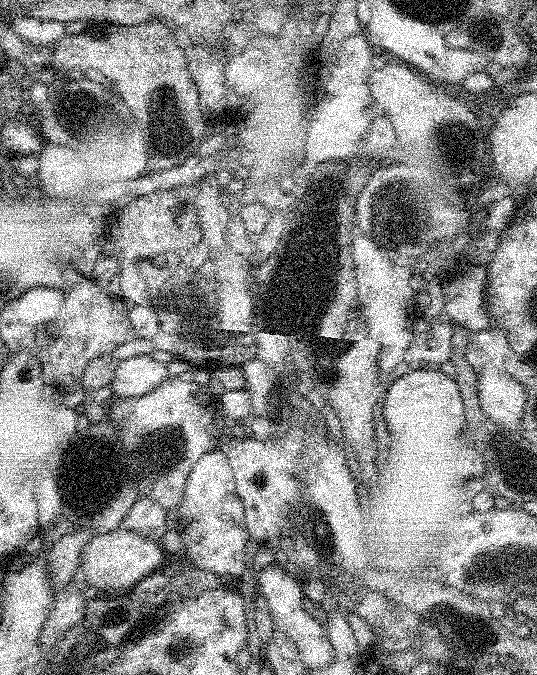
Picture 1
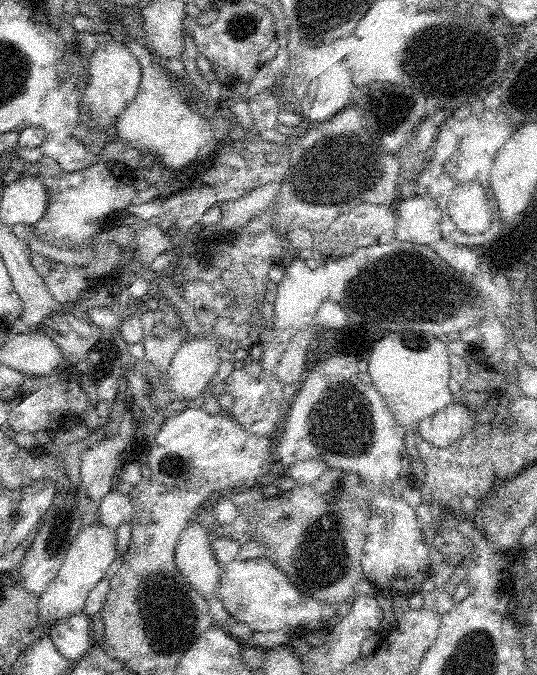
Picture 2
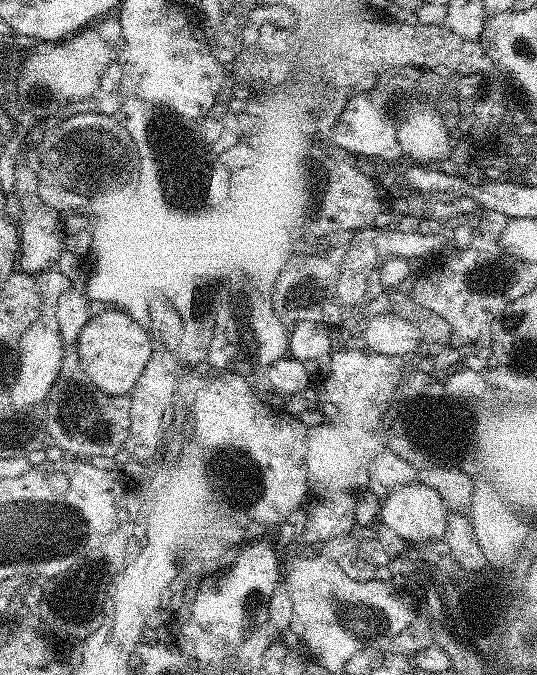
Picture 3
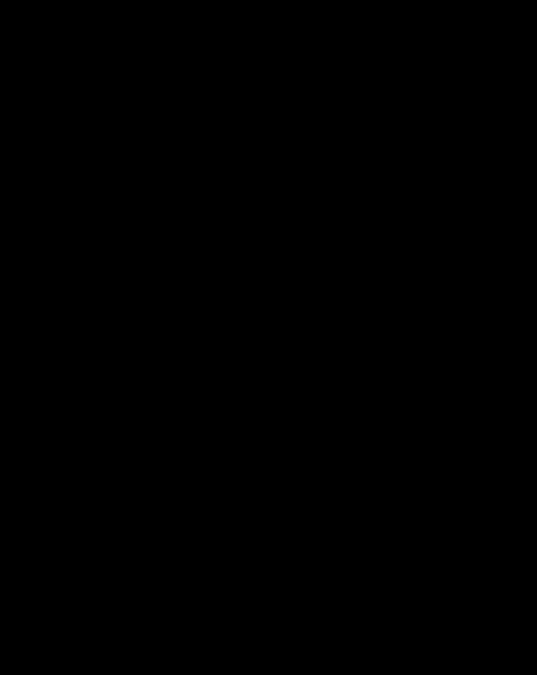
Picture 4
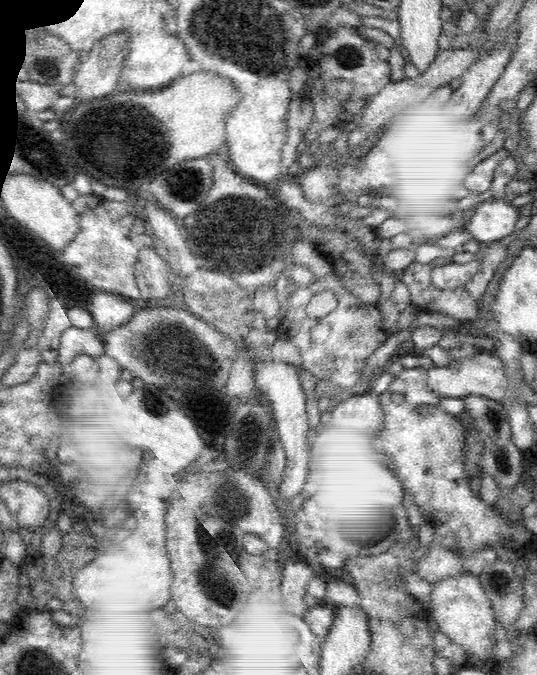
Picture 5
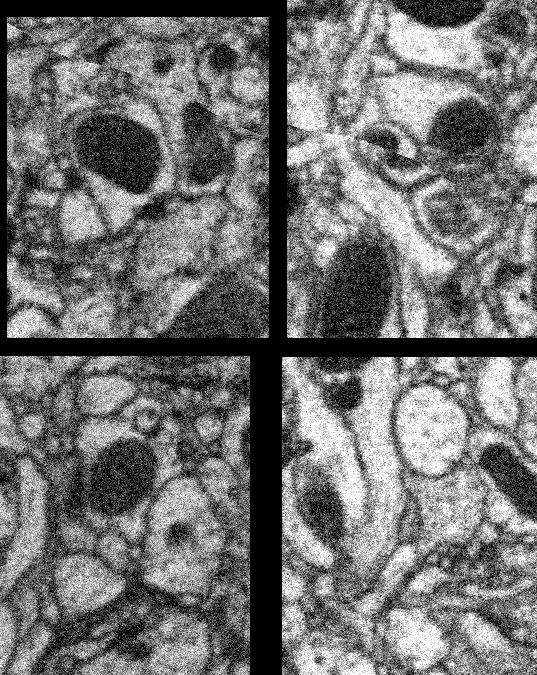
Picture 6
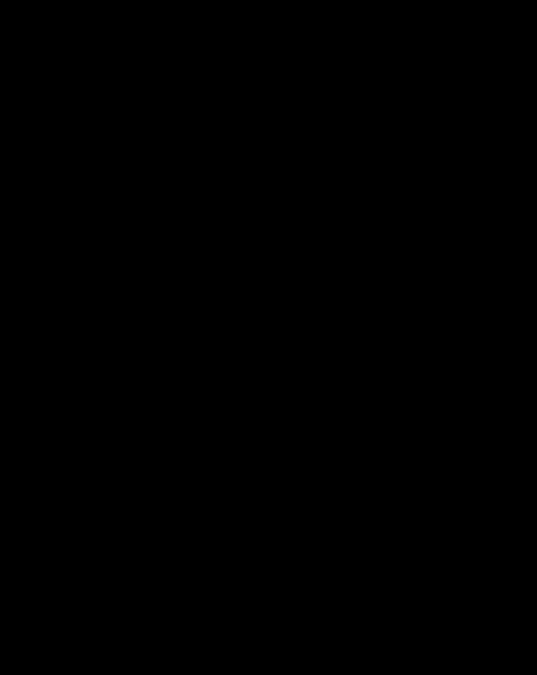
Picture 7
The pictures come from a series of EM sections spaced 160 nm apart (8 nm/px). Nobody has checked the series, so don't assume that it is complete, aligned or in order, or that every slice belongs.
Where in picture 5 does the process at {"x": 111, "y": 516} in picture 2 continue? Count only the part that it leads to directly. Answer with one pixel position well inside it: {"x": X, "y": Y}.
{"x": 437, "y": 564}

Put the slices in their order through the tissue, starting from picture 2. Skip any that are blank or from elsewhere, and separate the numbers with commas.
2, 5, 6, 1, 3

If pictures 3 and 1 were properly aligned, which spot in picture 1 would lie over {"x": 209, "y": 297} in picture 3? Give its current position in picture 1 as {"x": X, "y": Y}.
{"x": 279, "y": 324}

